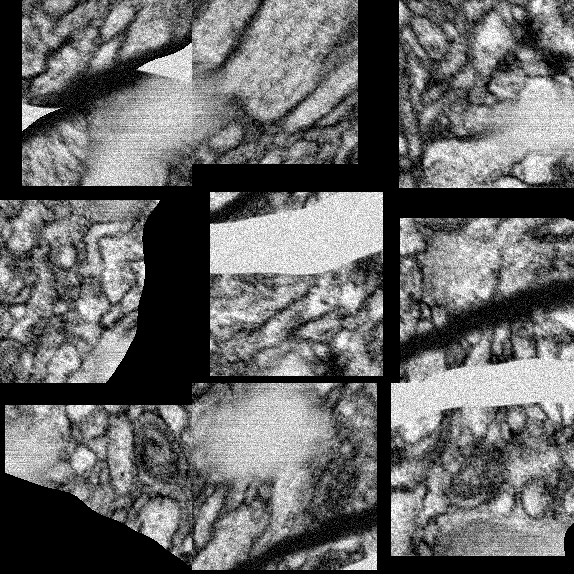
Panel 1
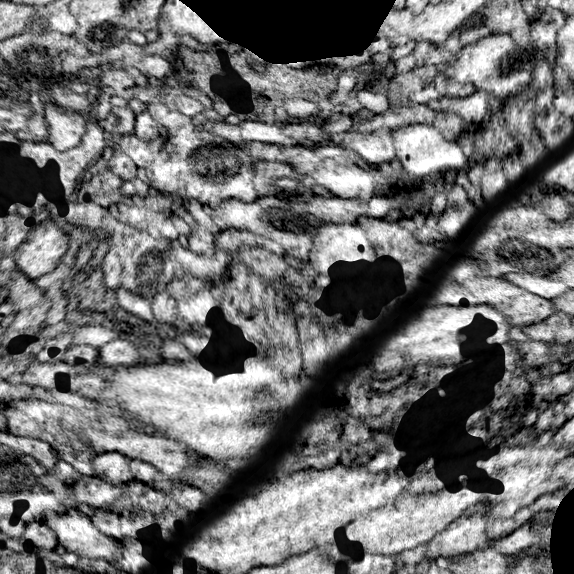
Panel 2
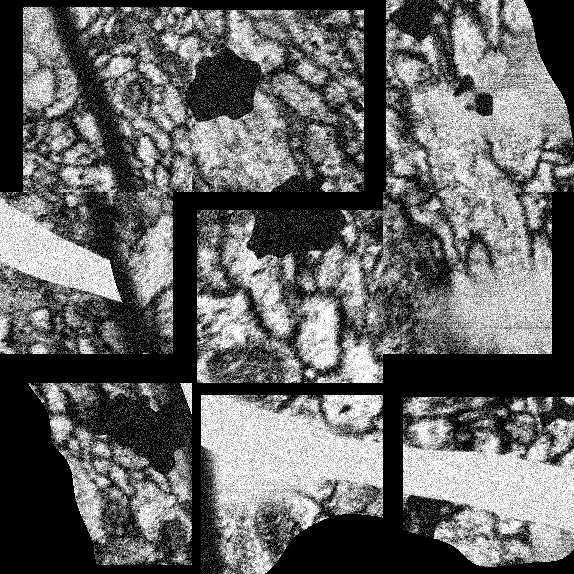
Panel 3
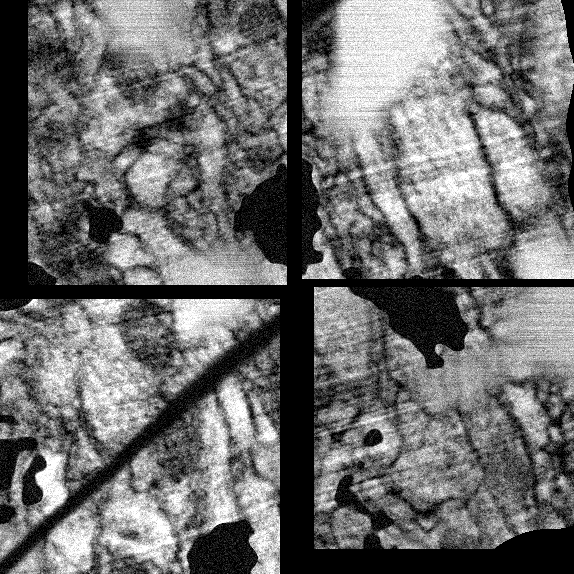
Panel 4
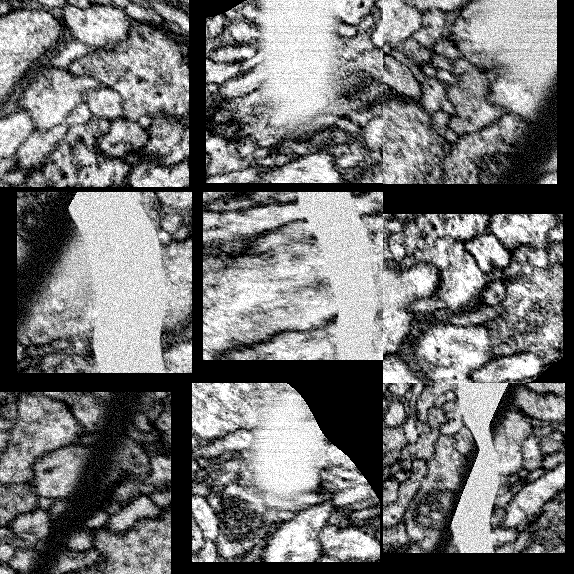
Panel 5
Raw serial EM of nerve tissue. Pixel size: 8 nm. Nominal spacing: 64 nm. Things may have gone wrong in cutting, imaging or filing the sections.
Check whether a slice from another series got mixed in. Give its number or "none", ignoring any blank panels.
none

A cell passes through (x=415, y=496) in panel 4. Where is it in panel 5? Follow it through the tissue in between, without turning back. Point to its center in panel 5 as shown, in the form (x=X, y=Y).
(x=154, y=76)

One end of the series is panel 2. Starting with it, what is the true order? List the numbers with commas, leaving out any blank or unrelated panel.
2, 3, 5, 4, 1

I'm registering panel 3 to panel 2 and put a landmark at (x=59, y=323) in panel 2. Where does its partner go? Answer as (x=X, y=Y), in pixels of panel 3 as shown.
(x=149, y=15)

